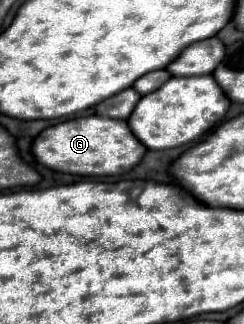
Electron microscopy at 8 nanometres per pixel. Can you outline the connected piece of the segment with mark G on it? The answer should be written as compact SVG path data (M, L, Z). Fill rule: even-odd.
M83 116L49 126L33 142L33 156L39 164L79 176L117 176L139 164L145 150L125 120L107 116Z

